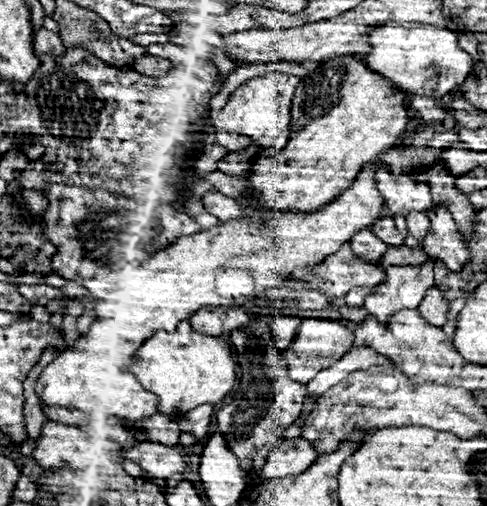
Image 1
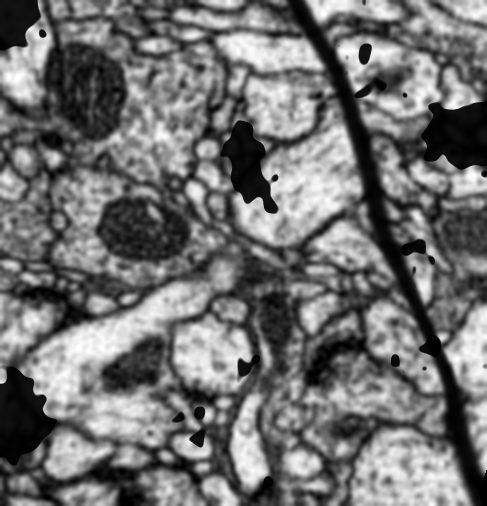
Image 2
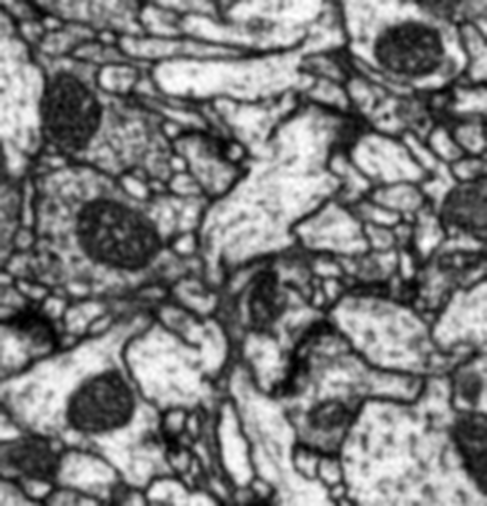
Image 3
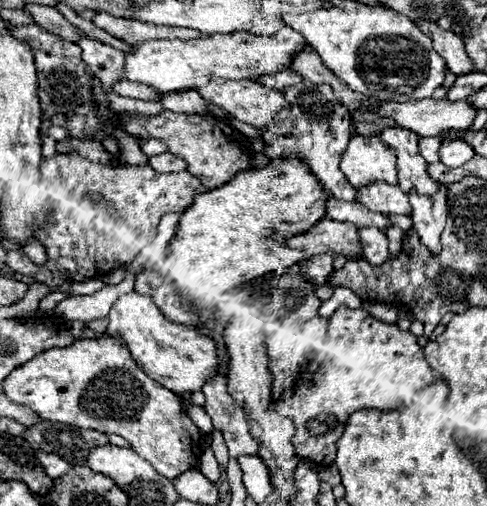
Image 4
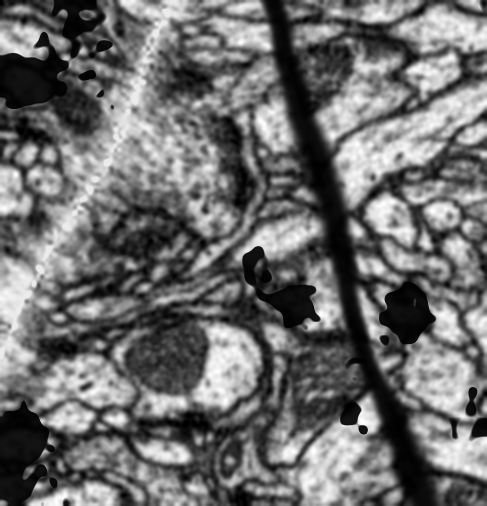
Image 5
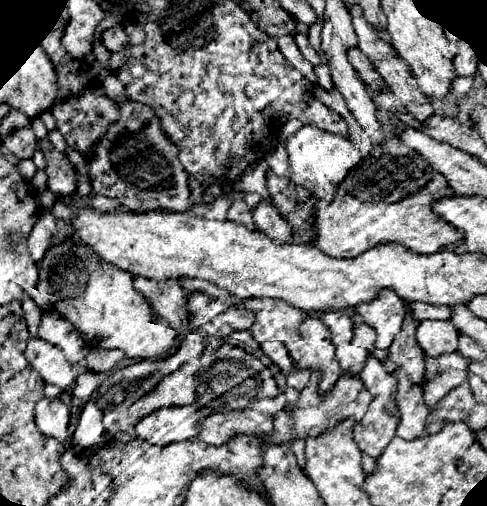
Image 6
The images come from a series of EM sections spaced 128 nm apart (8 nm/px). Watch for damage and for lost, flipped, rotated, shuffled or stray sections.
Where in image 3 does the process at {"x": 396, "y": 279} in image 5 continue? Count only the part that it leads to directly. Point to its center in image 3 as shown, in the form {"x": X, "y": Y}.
{"x": 365, "y": 210}

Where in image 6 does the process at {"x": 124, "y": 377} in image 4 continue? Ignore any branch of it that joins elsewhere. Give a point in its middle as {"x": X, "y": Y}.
{"x": 160, "y": 247}

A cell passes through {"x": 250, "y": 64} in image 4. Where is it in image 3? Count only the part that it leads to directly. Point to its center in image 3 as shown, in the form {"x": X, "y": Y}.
{"x": 253, "y": 78}

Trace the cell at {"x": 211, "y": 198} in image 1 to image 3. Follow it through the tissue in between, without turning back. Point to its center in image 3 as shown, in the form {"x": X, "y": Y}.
{"x": 86, "y": 240}

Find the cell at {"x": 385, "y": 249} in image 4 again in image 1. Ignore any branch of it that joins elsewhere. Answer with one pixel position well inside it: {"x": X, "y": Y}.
{"x": 396, "y": 256}

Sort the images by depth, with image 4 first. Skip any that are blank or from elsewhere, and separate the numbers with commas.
4, 3, 2, 1, 6, 5

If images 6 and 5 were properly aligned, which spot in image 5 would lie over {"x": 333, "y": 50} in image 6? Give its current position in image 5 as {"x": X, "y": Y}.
{"x": 205, "y": 23}

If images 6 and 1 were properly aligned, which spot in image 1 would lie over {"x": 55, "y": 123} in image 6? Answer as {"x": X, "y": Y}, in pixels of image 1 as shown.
{"x": 33, "y": 271}

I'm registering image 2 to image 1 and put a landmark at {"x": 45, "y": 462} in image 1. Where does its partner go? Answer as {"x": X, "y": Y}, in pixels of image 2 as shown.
{"x": 43, "y": 467}

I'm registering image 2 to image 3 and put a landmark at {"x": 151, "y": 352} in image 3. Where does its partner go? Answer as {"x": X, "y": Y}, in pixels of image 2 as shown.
{"x": 188, "y": 328}

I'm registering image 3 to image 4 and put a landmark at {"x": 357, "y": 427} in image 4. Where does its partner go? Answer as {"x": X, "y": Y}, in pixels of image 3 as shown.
{"x": 353, "y": 414}

